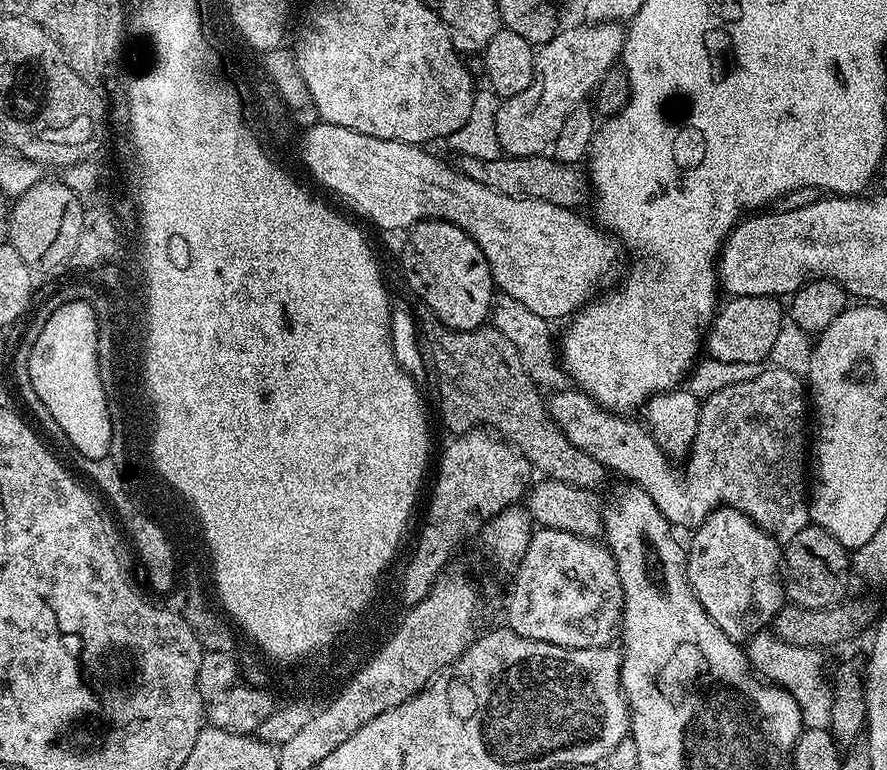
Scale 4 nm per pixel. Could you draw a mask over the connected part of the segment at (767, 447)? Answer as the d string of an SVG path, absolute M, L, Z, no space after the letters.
M764 366L755 374L748 377L748 379L738 382L734 386L726 386L726 390L718 390L718 394L710 394L710 398L706 398L700 405L700 421L698 422L698 434L692 443L692 450L688 453L686 459L683 461L684 472L679 472L675 468L673 461L662 449L658 446L658 442L654 442L651 432L643 423L640 424L628 414L621 414L613 412L607 408L603 408L597 404L595 400L589 398L585 392L577 390L575 387L568 386L564 388L559 394L552 396L553 400L547 401L548 412L552 416L553 422L564 431L566 438L570 442L574 442L574 446L578 446L578 450L582 450L586 454L590 454L590 458L594 458L598 462L602 462L602 466L608 469L609 473L616 472L625 481L637 484L642 490L646 490L646 494L650 494L650 498L654 498L654 506L658 506L658 510L662 510L662 514L668 519L672 525L677 529L688 528L687 530L695 530L703 521L713 512L715 508L727 506L736 508L739 512L744 512L753 520L759 528L770 535L775 536L781 542L787 542L794 538L794 534L798 534L798 530L807 528L810 523L808 514L808 501L810 499L810 484L804 475L809 475L810 472L810 440L808 444L808 424L810 428L810 400L806 395L806 384L801 377L797 376L795 372L786 370L785 368L777 368L775 366Z

